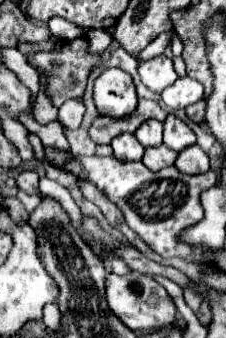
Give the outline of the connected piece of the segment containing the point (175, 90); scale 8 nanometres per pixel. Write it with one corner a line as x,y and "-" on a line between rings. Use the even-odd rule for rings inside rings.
184,77
184,79
176,79
174,85
170,85
162,91
162,101
170,109
184,109
184,107
200,101
202,95
204,95
202,83
198,83
190,77

